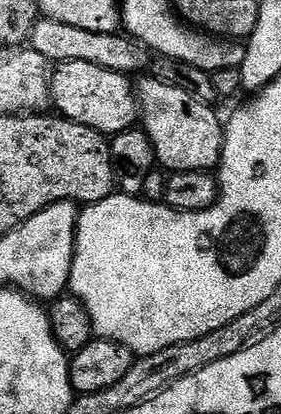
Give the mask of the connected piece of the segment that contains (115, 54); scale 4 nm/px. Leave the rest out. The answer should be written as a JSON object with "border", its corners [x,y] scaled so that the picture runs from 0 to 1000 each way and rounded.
{"border":[[[160,41],[139,43],[100,97],[103,111],[203,157],[242,147],[313,147],[313,157],[356,157],[431,181],[473,184],[537,159],[541,133],[509,106],[448,80],[324,80],[317,70],[270,70],[270,60],[228,60]]]}

